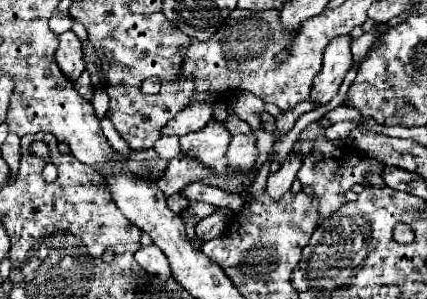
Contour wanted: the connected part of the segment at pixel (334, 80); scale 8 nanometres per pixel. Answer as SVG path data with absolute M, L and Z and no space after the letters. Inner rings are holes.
M347 35L347 37L335 37L335 41L331 41L331 45L327 45L325 55L323 55L323 69L317 73L317 77L313 81L311 101L325 105L335 97L345 73L349 71L349 67L353 63L351 41L353 41L353 37Z

